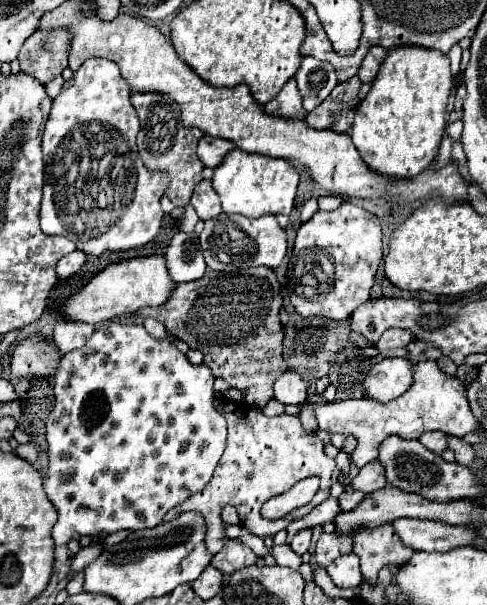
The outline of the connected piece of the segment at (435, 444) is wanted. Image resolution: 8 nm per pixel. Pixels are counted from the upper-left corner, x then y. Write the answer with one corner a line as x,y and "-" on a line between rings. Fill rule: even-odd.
425,432
425,436
419,438
419,442
429,448
433,454
443,454
447,446
447,436
443,432

